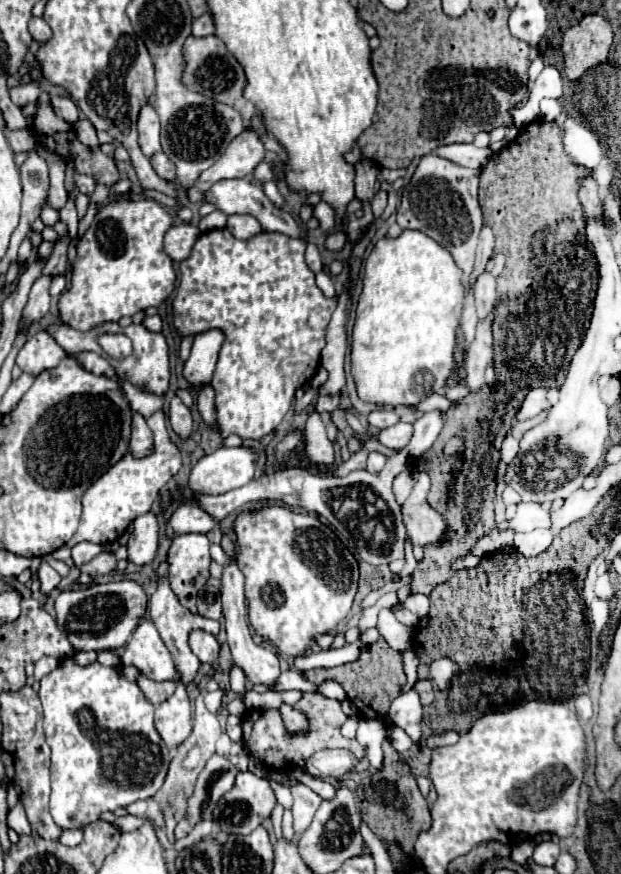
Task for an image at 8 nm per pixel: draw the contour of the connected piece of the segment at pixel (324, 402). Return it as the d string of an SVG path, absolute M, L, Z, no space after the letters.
M339 393L319 397L319 401L317 401L315 409L317 409L319 413L323 413L323 411L335 411L335 409L339 407L339 401L341 401L341 395L339 395Z

